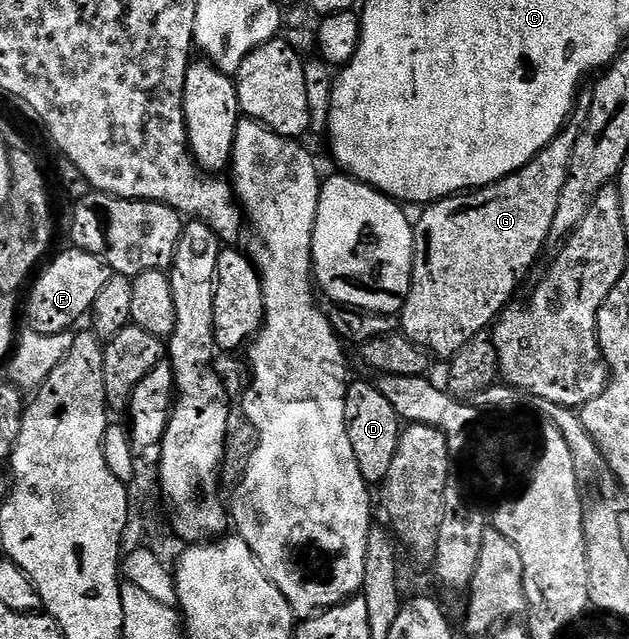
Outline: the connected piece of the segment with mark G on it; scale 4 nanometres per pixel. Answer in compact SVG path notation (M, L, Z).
M587 91L578 94L573 113L574 123L564 125L562 131L525 167L510 173L505 179L494 181L492 185L432 201L420 212L423 214L419 221L417 217L414 222L415 258L409 295L401 314L402 336L408 337L436 358L450 359L457 351L461 351L461 347L465 347L465 343L469 343L469 339L484 332L512 304L511 296L519 280L534 267L543 248L549 245L548 237L558 209L558 199L561 198L562 188L569 175L570 156L573 155L580 127L586 123L591 98L592 94Z

